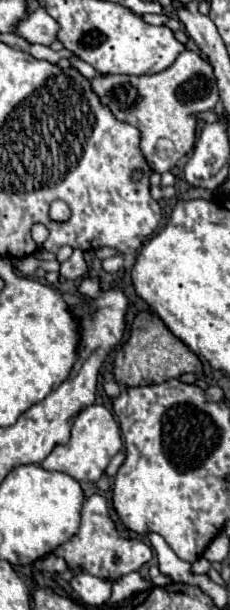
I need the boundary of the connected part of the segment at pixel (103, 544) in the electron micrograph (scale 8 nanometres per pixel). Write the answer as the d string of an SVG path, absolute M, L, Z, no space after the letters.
M93 494L91 498L85 500L83 506L83 514L81 514L81 526L79 532L65 544L61 544L55 550L57 556L61 556L67 562L67 568L71 572L87 572L93 574L97 578L105 578L109 582L123 578L129 572L139 572L151 558L153 552L151 548L137 538L121 538L115 522L109 516L109 508L107 508L107 500L101 494Z

